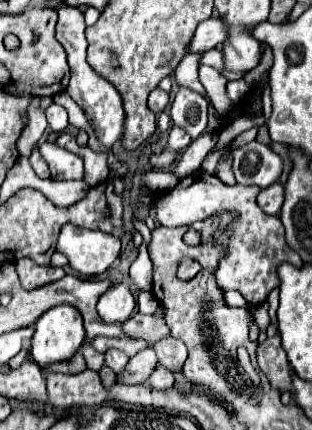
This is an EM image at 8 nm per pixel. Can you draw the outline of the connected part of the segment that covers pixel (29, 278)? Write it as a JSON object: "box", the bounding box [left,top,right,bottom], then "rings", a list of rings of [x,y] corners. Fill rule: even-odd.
{"box":[16,258,64,290],"rings":[[[30,258],[18,260],[18,262],[16,262],[16,270],[18,270],[18,276],[20,276],[22,288],[26,288],[26,290],[44,286],[44,284],[54,282],[54,280],[60,280],[60,278],[64,276],[64,270],[62,270],[62,268],[38,266],[38,264],[34,264],[34,260],[30,260]]]}

